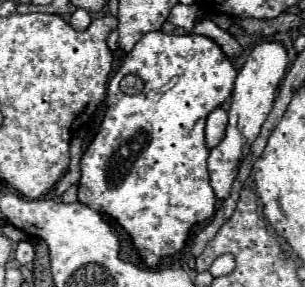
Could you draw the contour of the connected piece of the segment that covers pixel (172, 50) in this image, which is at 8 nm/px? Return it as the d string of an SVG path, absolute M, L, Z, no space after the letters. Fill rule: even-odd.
M152 31L152 33L146 33L138 43L136 47L126 55L122 67L114 73L114 77L110 79L108 83L108 91L106 91L106 103L108 109L106 109L106 115L102 119L102 125L98 129L98 135L94 137L94 141L88 145L88 149L84 151L84 157L82 157L82 177L80 177L80 183L78 183L78 201L84 203L86 207L92 207L104 215L110 215L110 217L116 217L116 221L124 227L124 231L130 235L142 263L150 269L158 267L158 263L164 259L164 257L170 257L174 253L178 253L186 239L188 239L188 233L190 229L196 225L196 223L202 223L202 221L208 221L212 219L214 211L216 211L216 195L210 187L210 179L208 179L208 169L206 169L206 157L210 153L208 145L206 145L206 139L204 139L204 123L206 123L206 117L212 109L216 109L220 103L224 103L230 93L232 93L232 87L234 87L234 79L236 79L236 69L232 65L232 61L222 53L222 49L208 37L202 37L202 35L168 35L168 33L162 33L162 31ZM126 75L142 75L142 81L144 81L144 89L142 93L138 95L124 95L120 91L120 81L126 77Z

